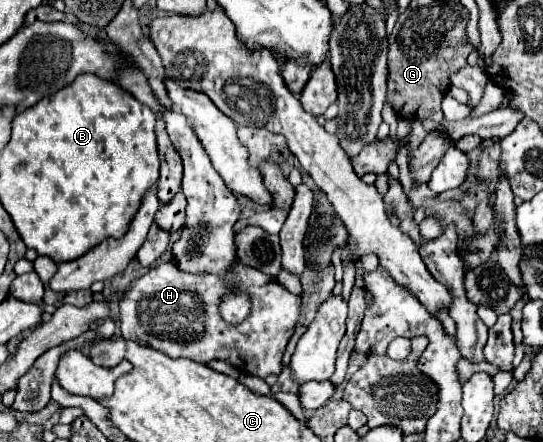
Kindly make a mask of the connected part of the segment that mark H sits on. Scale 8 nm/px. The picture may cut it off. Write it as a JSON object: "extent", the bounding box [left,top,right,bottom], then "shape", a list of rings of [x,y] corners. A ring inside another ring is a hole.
{"extent":[120,262,298,378],"shape":[[[162,262],[142,278],[132,280],[120,296],[122,338],[156,348],[170,358],[184,356],[202,364],[208,364],[212,358],[226,360],[258,378],[280,374],[282,354],[296,330],[298,318],[298,296],[290,294],[282,284],[264,272],[240,262],[234,264],[228,278],[218,278],[214,274],[188,274],[174,262]],[[226,280],[238,280],[236,288],[246,292],[252,300],[250,316],[238,326],[226,324],[218,314],[218,304],[230,288]]]}

